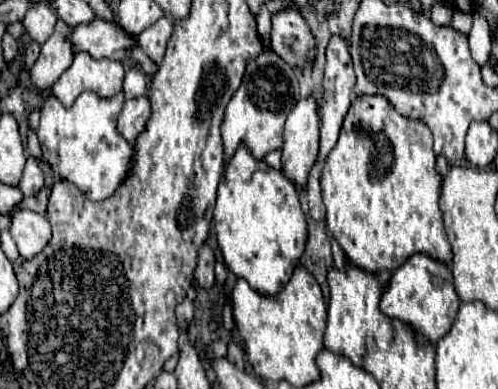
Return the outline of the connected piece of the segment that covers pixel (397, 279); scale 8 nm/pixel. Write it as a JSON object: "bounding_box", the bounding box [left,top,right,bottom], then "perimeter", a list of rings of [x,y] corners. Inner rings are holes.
{"bounding_box":[380,254,460,344],"perimeter":[[[428,254],[410,256],[390,278],[388,290],[380,300],[380,310],[390,318],[400,318],[416,326],[416,332],[426,340],[436,344],[454,324],[456,312],[460,308],[460,298],[454,290],[452,270],[446,262],[440,262]]]}

